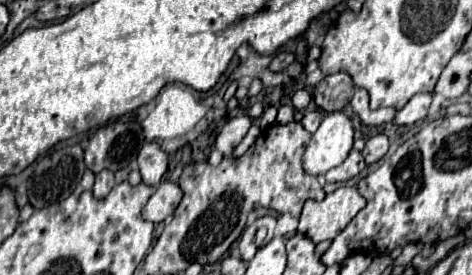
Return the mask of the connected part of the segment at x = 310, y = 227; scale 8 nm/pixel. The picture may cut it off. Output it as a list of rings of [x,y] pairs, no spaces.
[[[342,186],[324,200],[308,200],[304,204],[298,232],[308,234],[314,244],[322,240],[332,240],[340,234],[348,222],[366,206],[366,200],[358,194],[354,186]]]

